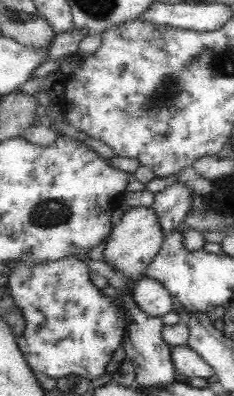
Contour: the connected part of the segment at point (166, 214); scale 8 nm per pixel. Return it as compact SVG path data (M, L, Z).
M174 183L163 191L155 193L151 208L160 224L162 236L166 237L168 234L178 231L192 200L192 192L184 184Z

